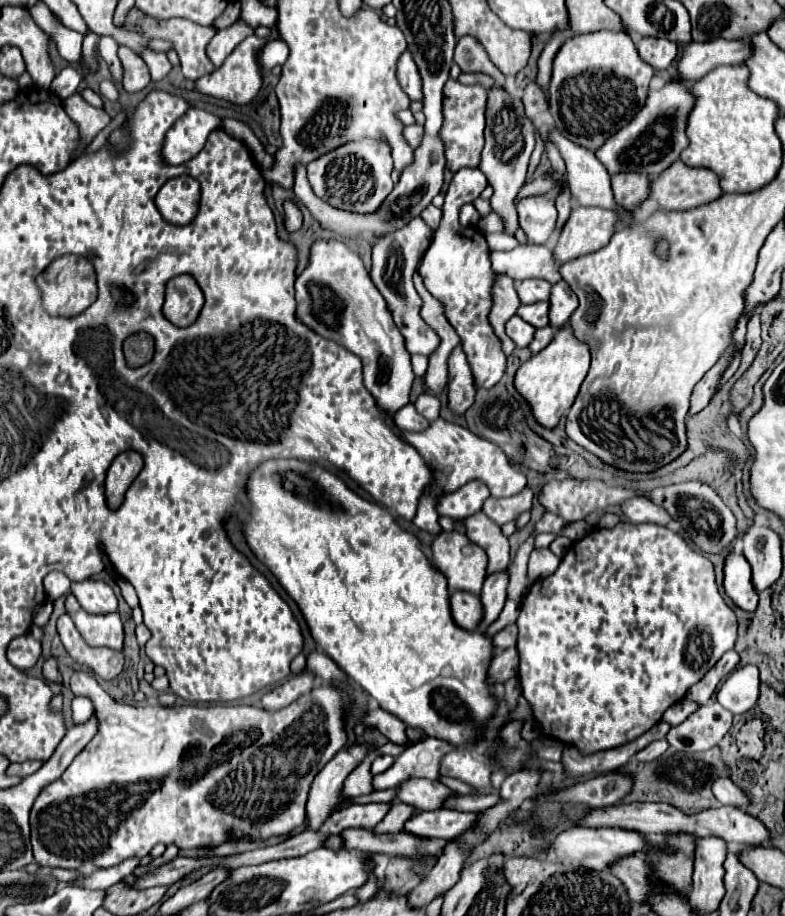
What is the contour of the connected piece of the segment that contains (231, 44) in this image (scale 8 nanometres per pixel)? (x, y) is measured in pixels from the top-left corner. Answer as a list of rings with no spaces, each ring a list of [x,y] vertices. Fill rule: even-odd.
[[[236,21],[234,25],[230,25],[214,35],[214,39],[208,45],[208,57],[212,59],[212,63],[216,67],[220,67],[224,63],[224,59],[232,53],[232,49],[252,33],[254,33],[254,29],[250,29],[242,21]]]

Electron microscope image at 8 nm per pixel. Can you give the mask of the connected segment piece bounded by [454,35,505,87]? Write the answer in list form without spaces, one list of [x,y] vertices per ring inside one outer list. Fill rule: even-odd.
[[[464,35],[458,39],[454,61],[462,71],[482,71],[494,78],[498,87],[505,87],[505,76],[490,63],[486,49],[474,35]]]

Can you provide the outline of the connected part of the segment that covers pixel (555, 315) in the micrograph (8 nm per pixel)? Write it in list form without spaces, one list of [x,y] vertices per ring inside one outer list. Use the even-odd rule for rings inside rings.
[[[566,281],[554,283],[550,291],[550,325],[554,329],[566,325],[570,319],[570,313],[574,313],[576,307],[578,307],[578,299],[574,297]]]

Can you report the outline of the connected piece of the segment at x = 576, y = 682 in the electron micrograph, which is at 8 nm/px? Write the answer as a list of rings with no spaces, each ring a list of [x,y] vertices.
[[[620,521],[616,527],[594,527],[586,537],[580,541],[572,543],[568,553],[562,557],[558,569],[548,575],[546,579],[540,579],[532,583],[530,591],[526,593],[522,607],[520,607],[520,617],[516,621],[520,633],[518,633],[518,655],[520,655],[520,685],[522,685],[522,695],[530,701],[534,709],[536,721],[542,725],[542,733],[546,737],[556,737],[564,743],[574,743],[582,753],[594,753],[610,747],[624,745],[638,737],[640,733],[648,731],[654,723],[660,721],[662,713],[678,703],[686,691],[698,683],[716,663],[718,659],[730,651],[736,643],[738,635],[738,619],[732,607],[726,605],[718,583],[716,583],[716,573],[714,565],[710,559],[706,559],[700,551],[696,551],[682,535],[672,533],[670,529],[656,525],[656,523],[630,523],[630,521]]]

